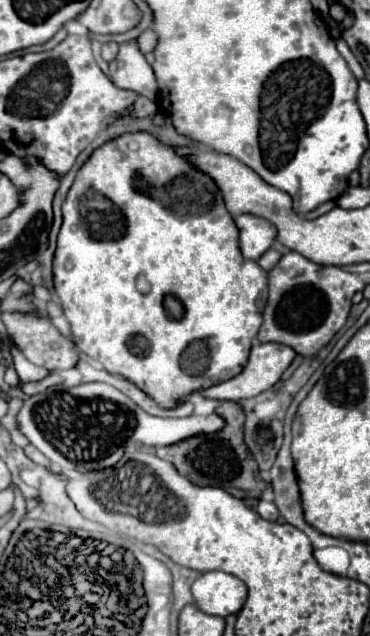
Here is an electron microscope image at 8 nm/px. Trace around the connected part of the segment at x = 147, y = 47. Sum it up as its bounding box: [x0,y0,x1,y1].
[139,28,157,54]

